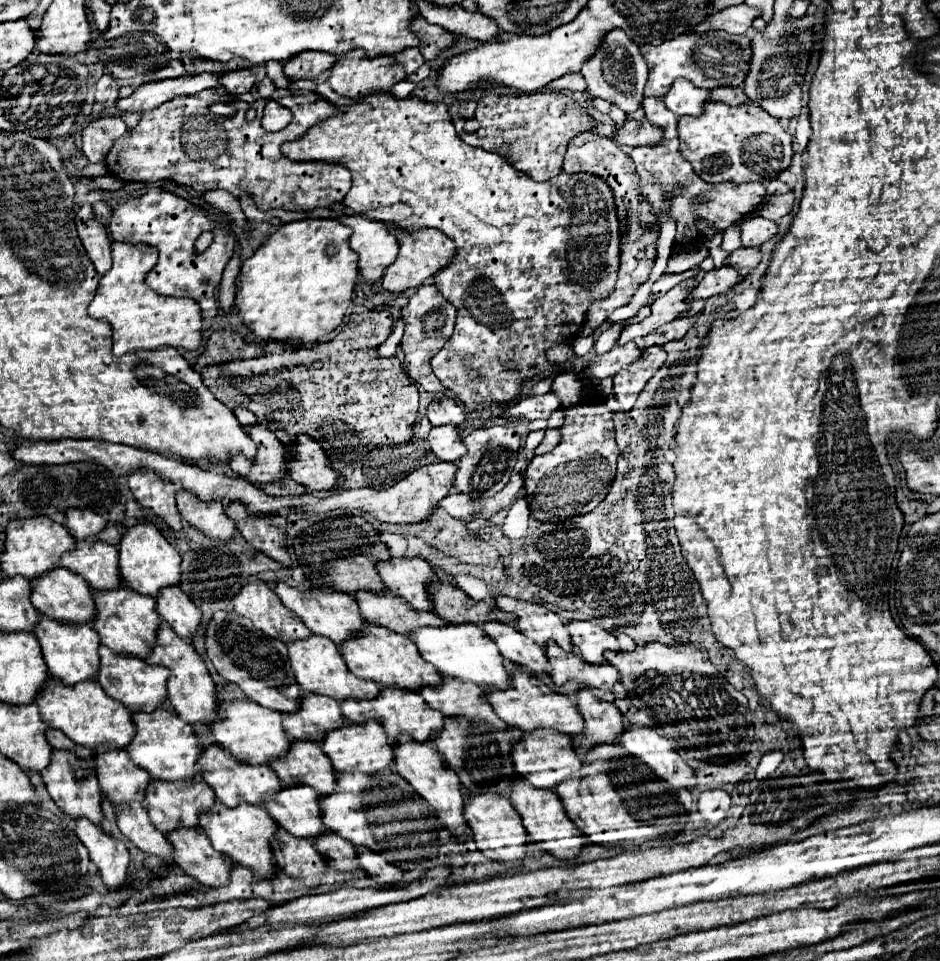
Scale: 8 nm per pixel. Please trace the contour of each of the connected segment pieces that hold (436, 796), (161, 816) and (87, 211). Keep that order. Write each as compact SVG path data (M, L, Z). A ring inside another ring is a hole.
M400 737L400 741L394 741L394 765L396 771L416 789L416 793L420 797L424 797L436 811L438 819L446 825L448 831L452 831L454 835L466 837L466 821L464 821L464 799L460 793L460 779L458 775L446 765L442 753L438 753L438 749L434 745L416 745L416 741L412 741L412 737Z
M150 777L144 807L156 829L168 833L178 827L198 827L198 813L202 809L213 807L215 800L213 790L204 781L196 785L172 785L168 781L156 781L154 777Z
M90 203L80 207L80 211L76 215L76 227L78 227L78 235L82 239L82 245L88 253L88 257L92 259L98 275L102 277L112 267L110 237L108 237L106 225L98 221Z

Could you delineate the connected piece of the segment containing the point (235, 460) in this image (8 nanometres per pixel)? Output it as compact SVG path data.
M246 425L244 431L248 431L248 437L258 447L256 457L232 457L232 461L228 461L230 469L240 473L244 479L250 479L252 483L272 483L284 479L284 465L288 461L286 447L270 429L262 425Z

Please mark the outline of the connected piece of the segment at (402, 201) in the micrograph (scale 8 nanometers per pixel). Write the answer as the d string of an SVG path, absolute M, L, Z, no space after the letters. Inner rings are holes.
M380 91L380 93L372 93L372 95L364 95L364 97L362 97L362 99L358 99L358 101L356 101L356 103L352 103L352 105L340 105L340 107L338 107L338 111L336 111L336 115L332 115L332 117L328 117L328 119L326 119L326 121L320 121L320 125L316 125L316 127L312 127L312 129L308 129L308 133L306 133L306 135L304 135L304 137L302 137L302 139L296 139L296 141L288 141L288 143L284 143L284 145L282 145L282 153L284 153L284 155L286 155L286 157L288 157L288 159L292 159L292 161L326 161L326 163L340 163L340 165L344 165L344 167L348 167L348 169L350 169L350 173L352 173L352 187L350 187L350 191L348 191L348 195L346 195L346 197L344 197L344 205L346 205L346 207L350 207L350 209L352 209L352 211L356 211L356 213L360 213L360 215L366 215L366 217L368 217L368 219L376 219L376 221L382 221L382 223L390 223L390 225L392 225L392 227L394 227L394 229L404 229L404 231L416 231L416 229L422 229L422 227L432 227L432 229L438 229L438 231L442 231L442 233L446 233L446 235L448 235L448 237L450 237L450 239L452 239L452 241L454 241L454 243L456 243L456 245L458 245L458 255L456 255L456 259L454 259L454 261L452 261L452 265L448 265L448 267L446 267L446 269L442 269L442 271L440 271L440 273L438 273L438 275L436 275L436 277L434 277L434 285L436 285L436 287L438 287L438 291L440 291L440 293L442 293L442 295L444 295L444 299L446 299L446 301L450 301L450 303L452 303L452 305L454 305L454 307L456 307L456 311L458 311L458 319L456 319L456 329L454 329L454 335L452 335L452 337L450 337L450 339L448 339L448 341L446 341L446 345L444 345L444 347L442 347L442 349L440 349L440 351L438 351L438 355L436 355L436 357L434 357L434 359L432 359L432 361L430 361L430 365L432 365L432 371L434 371L434 375L436 375L436 377L438 377L438 379L440 379L440 381L442 381L442 385L444 385L444 387L448 387L448 389L450 389L450 391L452 391L452 393L454 393L454 395L456 395L456 397L458 397L458 399L460 399L460 401L462 401L462 403L464 403L464 407L466 407L466 411L468 411L468 413L472 413L472 411L482 411L482 409L486 409L486 407L494 407L494 405L508 405L508 403L512 403L512 401L516 401L516 399L520 399L520 393L522 393L522 383L524 383L524 381L530 381L530 379L536 379L536 377L542 377L542 375L546 375L546 373L548 373L548 371L550 371L550 369L552 369L552 367L554 367L554 363L550 363L550 361L548 361L548 359L546 359L546 351L548 351L548 349L550 349L550 347L554 347L554 345L558 345L558 343L568 343L568 341L574 341L574 337L576 337L576 336L577 336L577 334L578 334L578 332L579 332L579 331L580 331L580 329L581 329L581 328L582 328L582 325L584 325L584 323L585 323L585 320L586 320L586 311L588 311L588 307L590 307L590 303L594 303L594 301L600 301L600 299L604 299L604 297L608 297L608 295L610 295L610 293L612 293L612 289L614 289L614 285L616 285L616 273L618 273L618 263L620 263L620 257L618 257L618 255L620 255L620 231L618 231L618 217L616 217L616 207L614 207L614 197L612 197L612 191L610 191L610 187L608 187L608 185L606 185L606 181L604 181L604 179L600 179L600 177L596 177L596 175L588 175L588 173L574 173L574 175L568 175L568 173L564 173L564 171L562 171L562 173L560 173L560 175L556 175L556 177L554 177L554 179L550 179L550 181L546 181L546 183L536 183L536 181L532 181L532 179L530 179L530 177L526 177L526 175L524 175L524 173L520 173L520 171L516 171L516 169L514 169L514 167L512 167L512 165L510 165L510 163L508 163L508 161L506 161L506 159L504 159L504 157L500 157L500 155L498 155L498 153L490 153L490 151L484 151L484 149L480 149L480 147L470 147L470 145L466 145L466 143L464 143L464 141L462 141L462 139L460 139L460 137L458 137L458 133L456 133L456 129L454 129L454 123L452 123L452 117L450 117L450 113L448 113L448 107L446 107L446 105L444 105L444 103L428 103L428 101L422 101L422 99L418 99L418 97L406 97L406 99L396 99L396 97L394 97L394 95L392 95L392 93L384 93L384 91ZM484 327L490 327L490 329L492 329L492 331L490 331L490 333L488 333L488 335L486 335L486 337L484 337L484 339L482 339L482 349L480 349L480 352L478 352L478 351L477 351L477 352L474 352L474 355L473 355L473 359L480 359L480 353L484 353L484 349L488 349L488 341L492 341L492 337L500 337L500 333L508 333L508 331L512 331L512 333L508 333L508 341L512 341L512 345L516 345L516 349L520 349L520 357L518 357L518 359L516 359L516 353L512 353L512 355L510 355L510 353L508 353L508 347L506 347L506 349L502 349L502 351L504 351L504 353L498 353L498 355L506 355L506 357L492 357L492 359L480 359L480 361L476 361L476 365L472 365L472 367L471 367L471 368L470 368L470 369L468 369L468 365L470 365L470 363L468 363L468 361L466 361L466 363L464 363L464 361L462 361L462 341L478 341L478 339L480 339L480 331L484 331ZM508 361L512 361L512 363L513 363L513 367L512 367L512 368L511 368L511 369L510 369L510 368L505 368L505 362L508 362ZM470 371L476 371L476 373L478 373L478 379L472 379L472 377L470 377Z

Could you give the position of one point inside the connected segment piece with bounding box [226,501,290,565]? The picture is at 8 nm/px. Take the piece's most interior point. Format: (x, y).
(268, 534)

